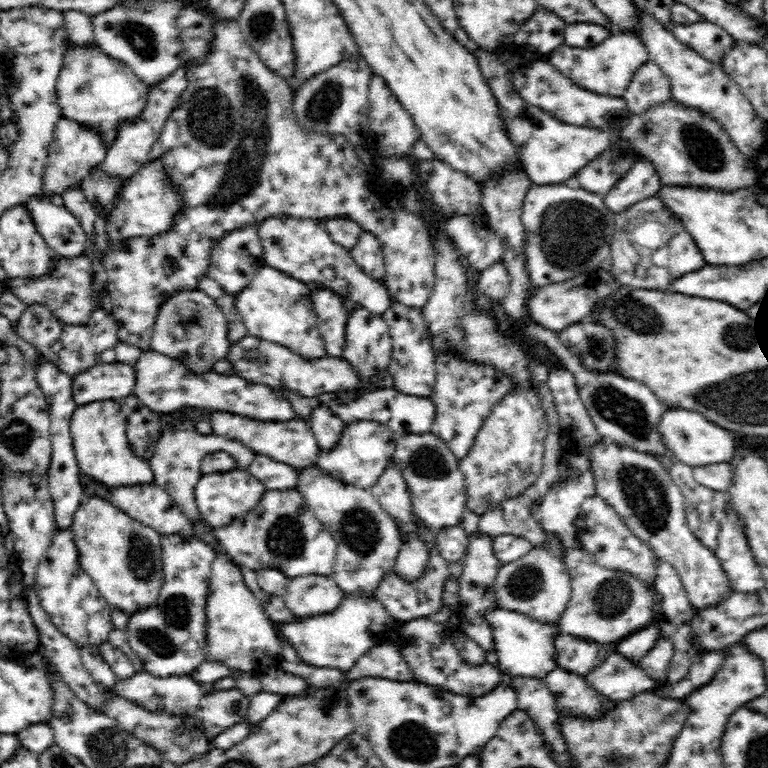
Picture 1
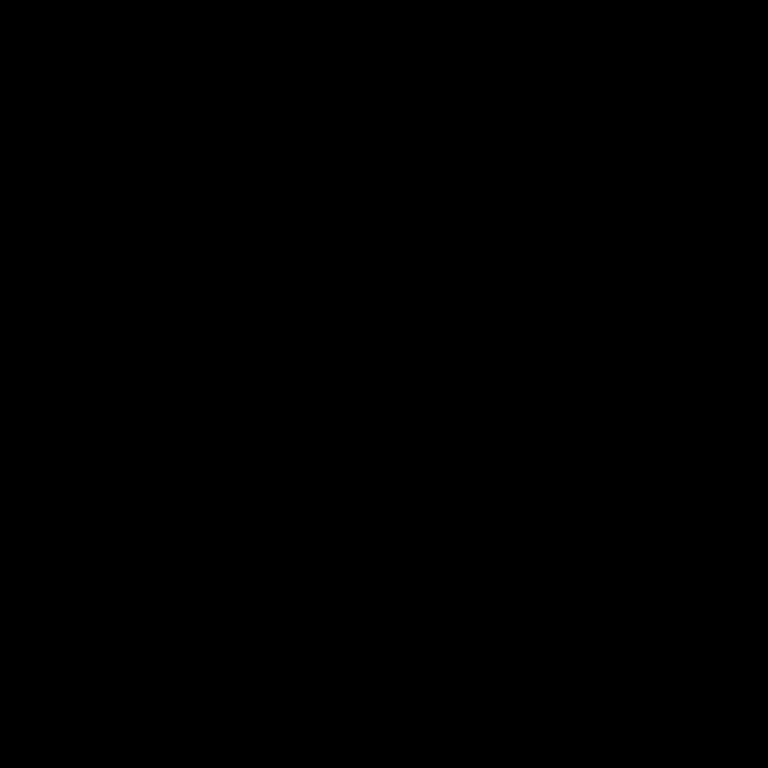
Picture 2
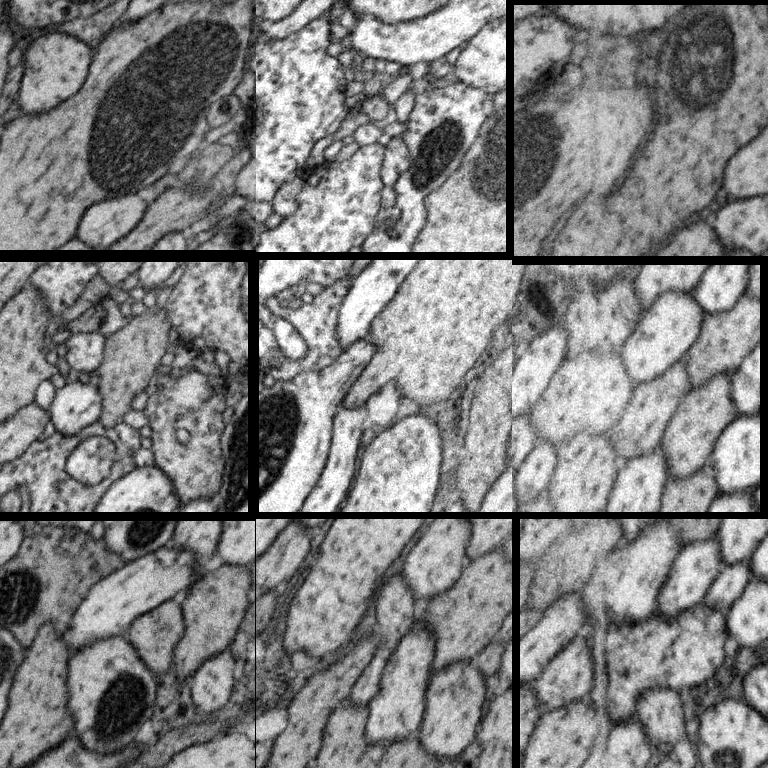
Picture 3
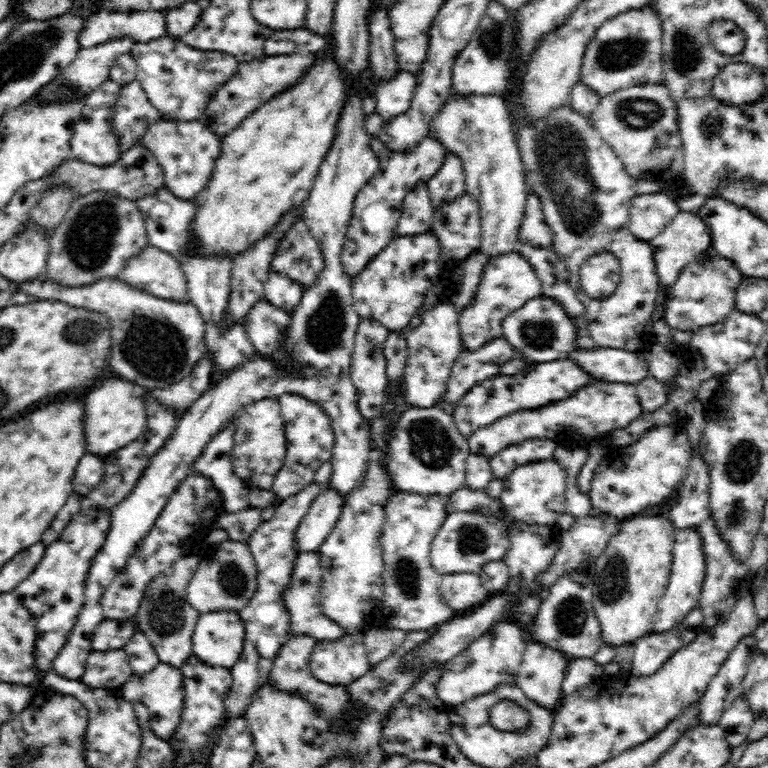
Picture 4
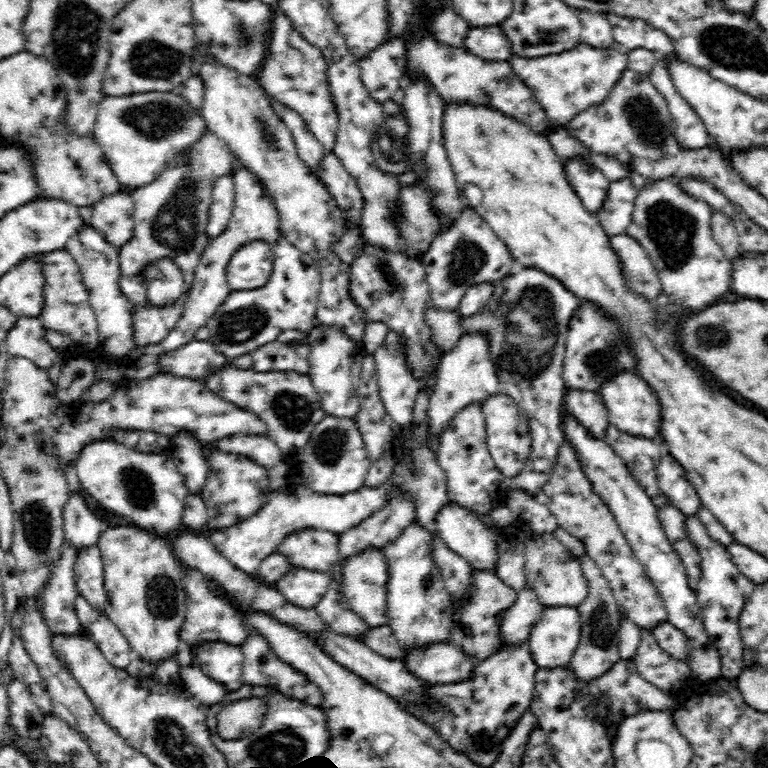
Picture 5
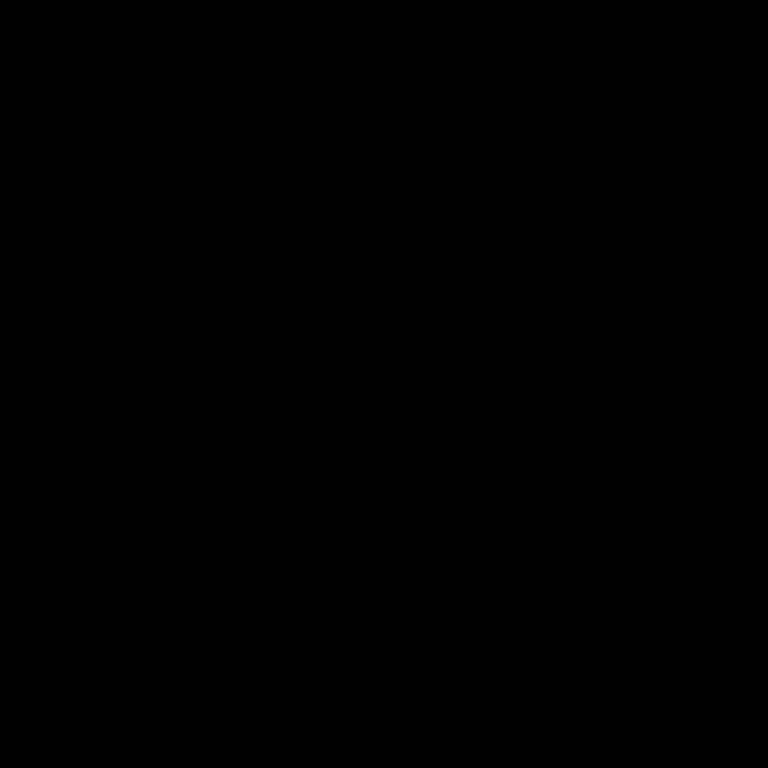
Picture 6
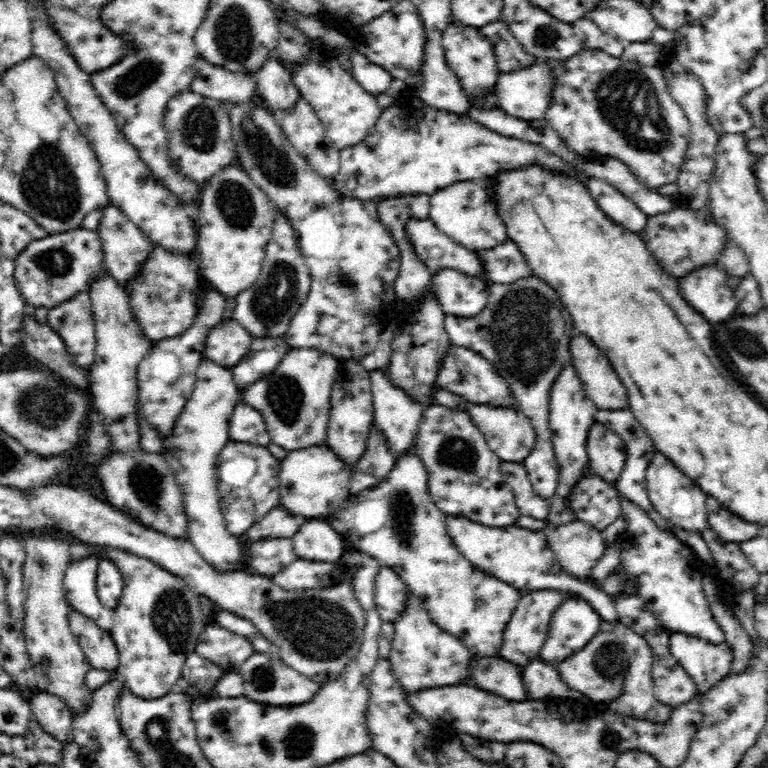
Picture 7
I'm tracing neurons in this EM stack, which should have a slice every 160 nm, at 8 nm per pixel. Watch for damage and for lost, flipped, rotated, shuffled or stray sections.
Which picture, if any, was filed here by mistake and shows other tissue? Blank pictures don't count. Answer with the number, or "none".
3

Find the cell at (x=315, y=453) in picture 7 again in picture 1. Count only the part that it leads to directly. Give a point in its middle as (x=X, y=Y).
(x=366, y=448)

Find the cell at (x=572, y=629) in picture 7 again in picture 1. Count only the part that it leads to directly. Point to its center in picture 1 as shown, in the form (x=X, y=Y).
(x=526, y=649)

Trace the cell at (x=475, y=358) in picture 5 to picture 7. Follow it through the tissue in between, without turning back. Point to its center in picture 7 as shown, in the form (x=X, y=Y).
(x=398, y=522)

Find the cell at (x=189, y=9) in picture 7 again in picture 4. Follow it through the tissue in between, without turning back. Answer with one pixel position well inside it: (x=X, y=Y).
(x=626, y=52)

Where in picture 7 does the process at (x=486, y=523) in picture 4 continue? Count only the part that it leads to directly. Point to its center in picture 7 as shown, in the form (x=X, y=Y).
(x=316, y=541)

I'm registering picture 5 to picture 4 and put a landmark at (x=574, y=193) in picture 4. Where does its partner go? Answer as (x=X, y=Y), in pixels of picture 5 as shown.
(x=193, y=193)

